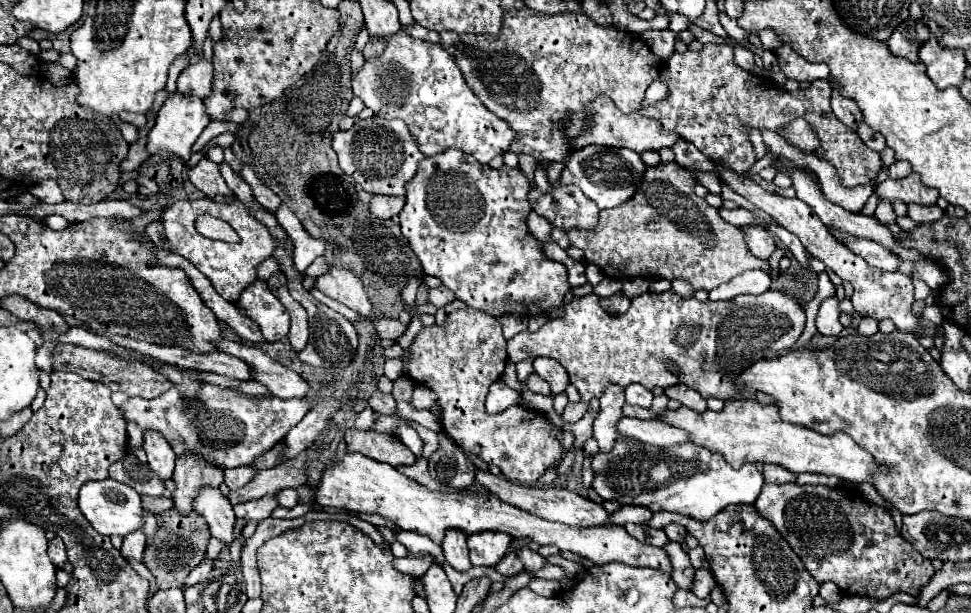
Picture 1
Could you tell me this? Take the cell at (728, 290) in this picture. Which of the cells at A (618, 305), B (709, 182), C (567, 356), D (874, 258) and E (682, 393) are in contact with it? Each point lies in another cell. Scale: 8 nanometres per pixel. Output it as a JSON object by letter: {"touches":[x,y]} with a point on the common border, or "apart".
{"A":"apart","B":"apart","C":{"touches":[739,295]},"D":"apart","E":"apart"}

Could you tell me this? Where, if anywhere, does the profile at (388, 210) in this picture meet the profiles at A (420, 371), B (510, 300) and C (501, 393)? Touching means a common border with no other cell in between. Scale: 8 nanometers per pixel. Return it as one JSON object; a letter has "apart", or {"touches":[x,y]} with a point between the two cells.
{"A":"apart","B":{"touches":[403,207]},"C":"apart"}

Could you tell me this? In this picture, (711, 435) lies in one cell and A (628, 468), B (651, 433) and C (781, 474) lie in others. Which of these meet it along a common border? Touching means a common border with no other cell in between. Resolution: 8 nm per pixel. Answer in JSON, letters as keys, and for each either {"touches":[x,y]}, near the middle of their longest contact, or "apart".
{"A":{"touches":[722,455]},"B":{"touches":[676,427]},"C":{"touches":[782,467]}}

